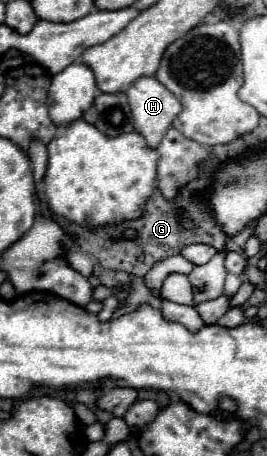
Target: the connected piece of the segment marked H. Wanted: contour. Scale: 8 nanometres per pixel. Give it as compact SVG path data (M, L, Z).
M140 77L126 91L134 117L134 127L144 135L148 147L158 147L168 127L182 111L182 103L156 79Z

